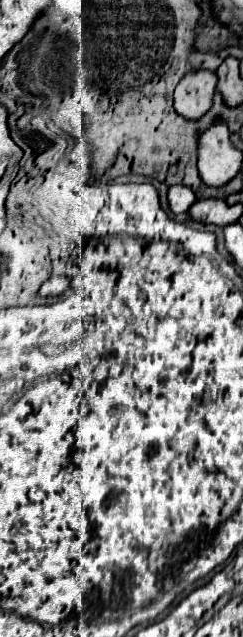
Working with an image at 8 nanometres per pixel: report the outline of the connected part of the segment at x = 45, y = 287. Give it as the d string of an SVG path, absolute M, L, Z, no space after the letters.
M53 275L51 279L47 279L40 289L37 291L39 297L59 297L65 289L69 289L69 279L67 277L57 277Z

